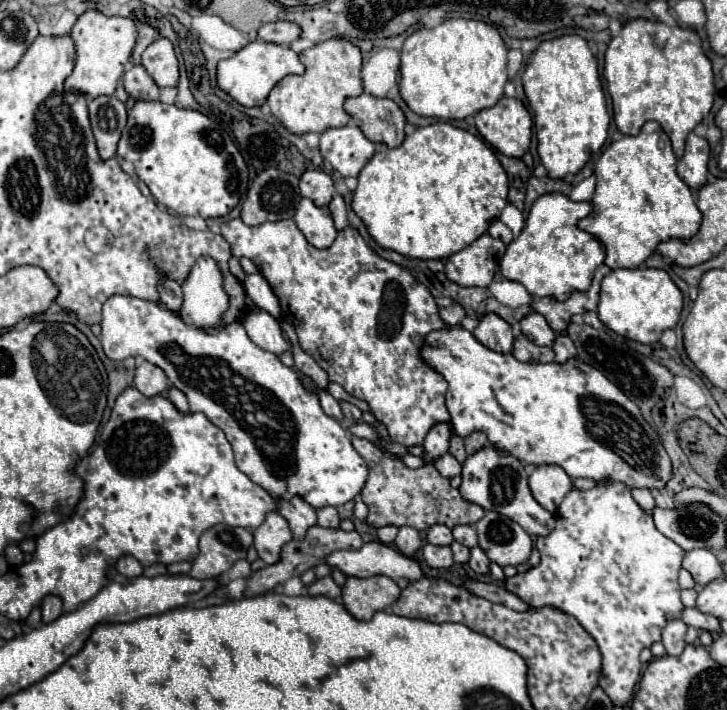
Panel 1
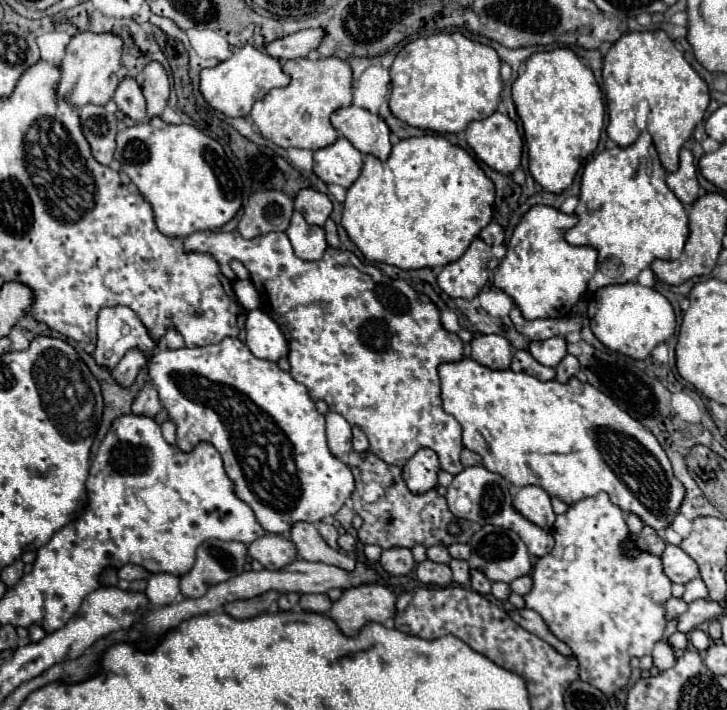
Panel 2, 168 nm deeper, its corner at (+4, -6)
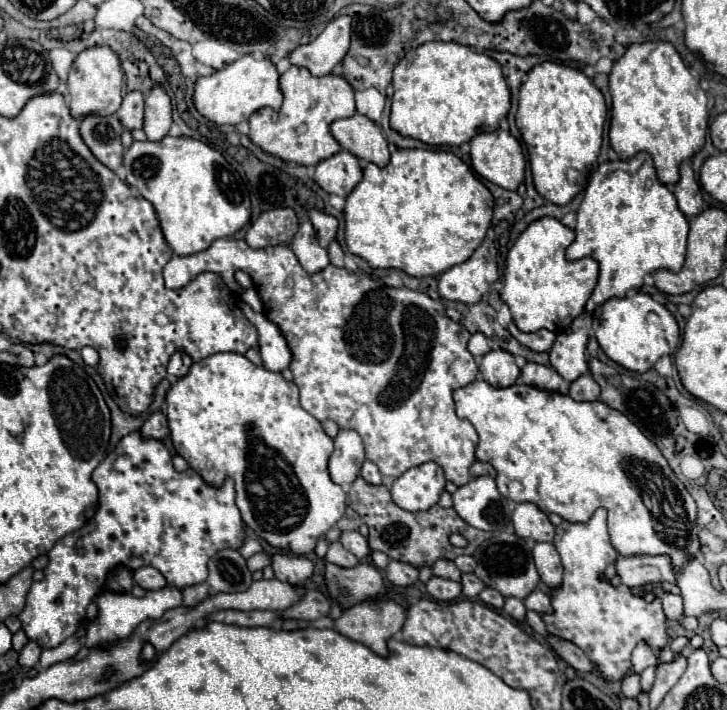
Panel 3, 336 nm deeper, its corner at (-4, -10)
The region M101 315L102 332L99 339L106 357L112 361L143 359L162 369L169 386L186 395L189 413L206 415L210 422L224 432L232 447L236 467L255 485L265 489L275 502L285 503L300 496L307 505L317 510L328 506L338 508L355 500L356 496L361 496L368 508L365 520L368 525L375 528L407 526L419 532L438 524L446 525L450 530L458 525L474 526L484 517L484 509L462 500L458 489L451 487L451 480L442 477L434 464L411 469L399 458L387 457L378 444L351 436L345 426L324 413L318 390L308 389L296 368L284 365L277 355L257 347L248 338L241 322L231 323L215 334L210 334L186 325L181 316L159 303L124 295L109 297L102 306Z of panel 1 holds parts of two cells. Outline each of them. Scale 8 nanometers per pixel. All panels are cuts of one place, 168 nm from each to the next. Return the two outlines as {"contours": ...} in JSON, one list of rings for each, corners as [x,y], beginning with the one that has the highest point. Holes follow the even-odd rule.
{"contours":[[[[124,295],[109,297],[109,299],[104,302],[104,306],[102,306],[101,315],[102,319],[100,325],[102,332],[99,335],[99,339],[106,357],[112,361],[122,361],[127,358],[143,359],[162,369],[163,373],[166,373],[169,386],[175,387],[179,392],[186,395],[189,403],[189,413],[202,413],[206,415],[210,422],[214,423],[218,429],[224,432],[226,440],[232,447],[236,467],[238,467],[244,475],[247,475],[255,485],[260,485],[262,489],[265,489],[275,502],[285,503],[286,501],[293,500],[294,497],[300,496],[302,500],[306,501],[307,505],[311,505],[313,509],[317,510],[328,506],[338,508],[340,505],[345,505],[348,501],[353,501],[356,496],[359,496],[366,484],[369,470],[366,461],[363,461],[362,457],[356,452],[354,447],[352,447],[351,434],[349,434],[349,431],[347,431],[345,426],[342,426],[339,421],[332,419],[332,417],[328,417],[328,415],[324,413],[320,404],[318,390],[308,389],[303,384],[303,381],[301,381],[302,375],[299,374],[296,368],[284,365],[277,355],[257,347],[257,345],[248,338],[246,330],[244,330],[241,322],[231,323],[215,334],[210,334],[205,330],[186,325],[185,321],[182,321],[181,316],[165,309],[165,307],[159,303],[152,303],[152,301]]],[[[351,436],[352,447],[366,461],[368,478],[361,493],[362,502],[368,508],[366,523],[375,528],[393,525],[396,528],[407,526],[421,531],[427,531],[432,525],[446,525],[452,530],[458,525],[471,525],[485,515],[479,505],[468,503],[459,496],[457,488],[451,487],[450,479],[442,477],[434,464],[425,464],[418,469],[411,469],[399,458],[387,457],[378,444]]]]}

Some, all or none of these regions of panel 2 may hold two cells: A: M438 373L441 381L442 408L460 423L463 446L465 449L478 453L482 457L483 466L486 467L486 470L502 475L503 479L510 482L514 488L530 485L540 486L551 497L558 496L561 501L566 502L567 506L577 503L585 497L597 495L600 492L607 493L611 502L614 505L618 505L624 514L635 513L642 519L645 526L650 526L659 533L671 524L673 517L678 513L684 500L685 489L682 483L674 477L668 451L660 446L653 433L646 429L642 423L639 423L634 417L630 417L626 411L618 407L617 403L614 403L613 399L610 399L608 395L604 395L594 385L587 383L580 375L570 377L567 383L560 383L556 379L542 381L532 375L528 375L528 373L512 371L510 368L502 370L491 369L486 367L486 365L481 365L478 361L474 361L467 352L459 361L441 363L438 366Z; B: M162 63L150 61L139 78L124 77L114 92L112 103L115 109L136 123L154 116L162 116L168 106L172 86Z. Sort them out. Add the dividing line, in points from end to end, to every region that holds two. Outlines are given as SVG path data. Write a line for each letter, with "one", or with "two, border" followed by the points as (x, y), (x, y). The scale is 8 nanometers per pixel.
A: one
B: two, border (139, 79), (145, 99), (148, 118)

